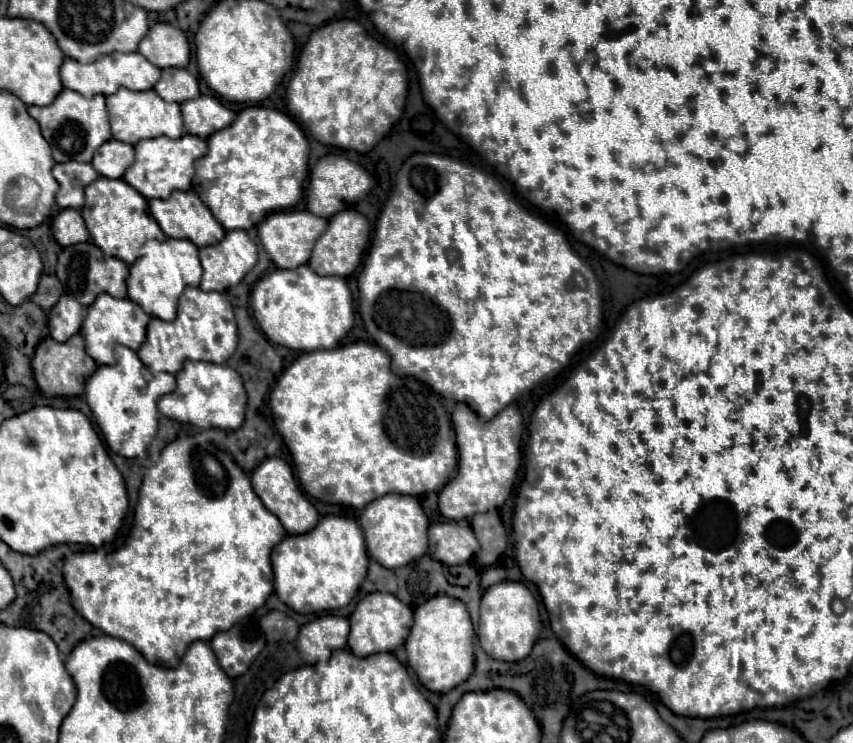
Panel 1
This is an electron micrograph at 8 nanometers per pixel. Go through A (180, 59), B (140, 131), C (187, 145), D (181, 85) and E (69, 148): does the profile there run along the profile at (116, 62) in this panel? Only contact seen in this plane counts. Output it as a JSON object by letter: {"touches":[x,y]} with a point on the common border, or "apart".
{"A":{"touches":[149,60]},"B":{"touches":[129,88]},"C":"apart","D":{"touches":[158,79]},"E":{"touches":[83,94]}}

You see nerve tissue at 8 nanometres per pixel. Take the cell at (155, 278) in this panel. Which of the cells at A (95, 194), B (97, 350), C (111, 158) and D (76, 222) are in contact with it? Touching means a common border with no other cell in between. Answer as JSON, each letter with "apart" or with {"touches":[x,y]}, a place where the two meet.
{"A":{"touches":[139,253]},"B":{"touches":[139,305]},"C":"apart","D":"apart"}

